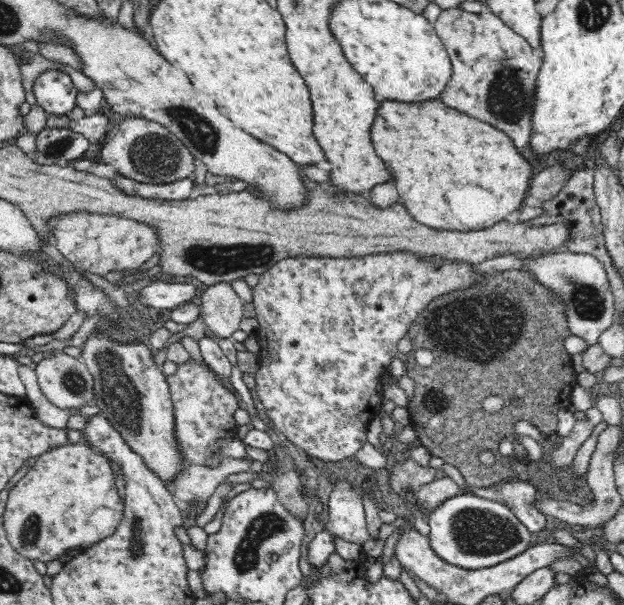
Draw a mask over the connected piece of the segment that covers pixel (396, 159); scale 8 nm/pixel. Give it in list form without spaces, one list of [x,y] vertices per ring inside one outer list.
[[[441,99],[420,104],[382,101],[372,126],[372,143],[400,192],[400,202],[419,223],[435,229],[468,232],[490,228],[516,212],[532,182],[531,163],[498,128],[444,105]]]

